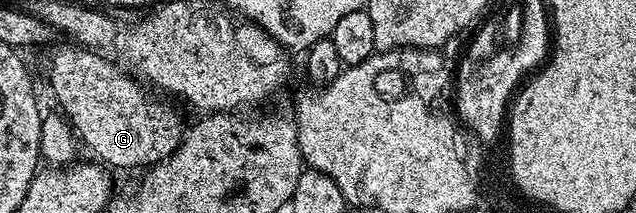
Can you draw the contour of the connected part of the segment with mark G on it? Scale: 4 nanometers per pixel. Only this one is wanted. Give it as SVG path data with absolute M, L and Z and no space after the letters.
M78 44L63 45L67 46L54 47L47 78L56 100L63 105L62 117L70 122L78 141L82 145L84 142L100 163L111 168L120 166L123 170L134 166L146 168L165 160L179 147L185 121L170 106L170 101L159 103L144 83L124 72L111 59Z

